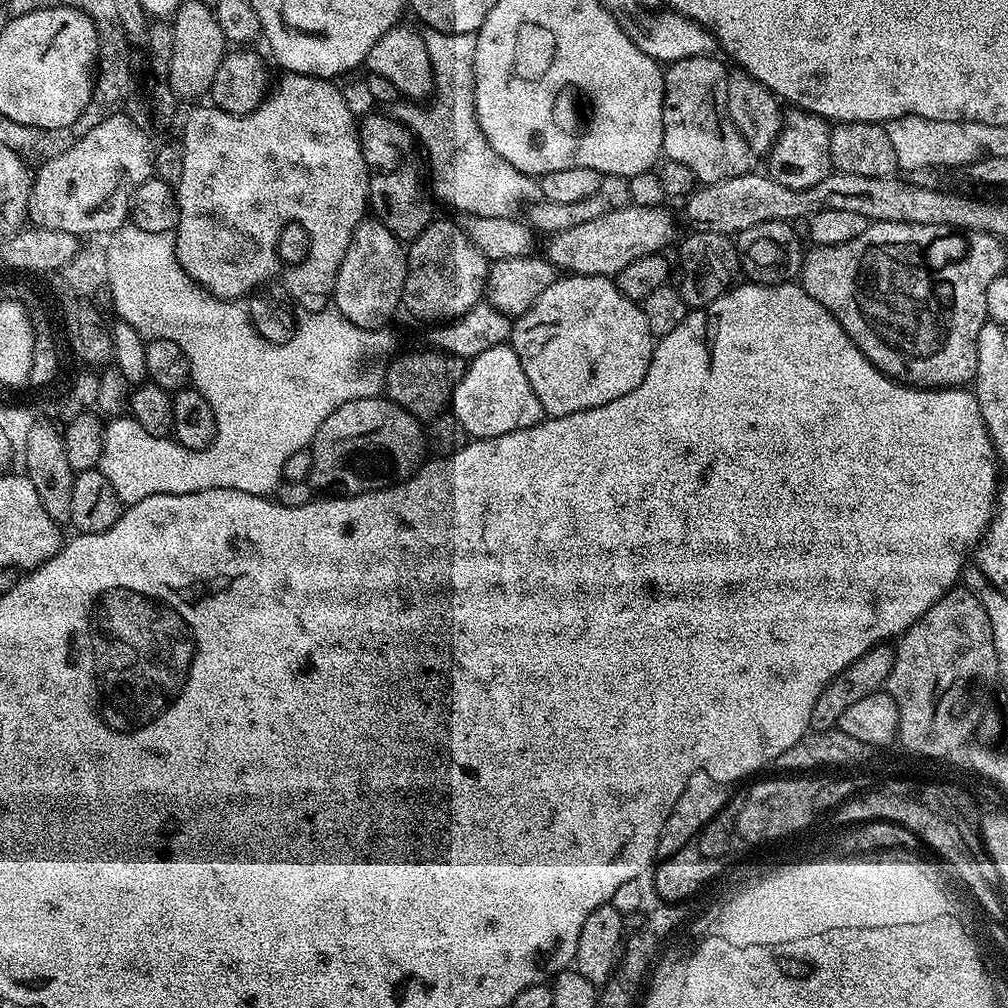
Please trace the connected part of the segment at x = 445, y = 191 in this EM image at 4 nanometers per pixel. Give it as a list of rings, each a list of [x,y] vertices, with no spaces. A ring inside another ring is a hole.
[[[428,30],[422,37],[426,54],[432,63],[432,87],[436,101],[429,112],[414,113],[406,120],[406,124],[414,130],[422,148],[424,143],[428,151],[428,160],[432,163],[430,184],[435,199],[445,200],[450,207],[457,208],[457,213],[466,216],[512,216],[523,200],[532,202],[537,199],[538,184],[533,177],[514,170],[508,162],[498,158],[480,131],[480,123],[476,120],[476,104],[472,101],[475,35],[470,32]]]

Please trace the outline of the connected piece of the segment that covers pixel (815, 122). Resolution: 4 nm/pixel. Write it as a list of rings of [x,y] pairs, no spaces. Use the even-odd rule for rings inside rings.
[[[792,110],[783,117],[783,127],[777,134],[772,149],[766,156],[767,175],[777,180],[795,192],[801,192],[808,187],[822,182],[833,171],[830,158],[830,131],[829,121],[822,116],[815,116],[812,112]]]

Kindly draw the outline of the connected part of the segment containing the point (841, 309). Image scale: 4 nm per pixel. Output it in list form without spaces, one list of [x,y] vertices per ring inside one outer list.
[[[875,221],[869,223],[868,228],[854,242],[842,242],[842,246],[812,246],[803,253],[800,262],[800,275],[798,283],[810,298],[814,298],[826,311],[846,330],[846,334],[866,354],[866,358],[884,375],[892,380],[913,388],[958,388],[968,383],[976,374],[976,343],[978,330],[988,320],[986,310],[986,292],[990,282],[1001,275],[1000,263],[1004,260],[1005,246],[999,239],[986,233],[965,234],[963,231],[946,228],[942,225],[912,225],[898,222]]]

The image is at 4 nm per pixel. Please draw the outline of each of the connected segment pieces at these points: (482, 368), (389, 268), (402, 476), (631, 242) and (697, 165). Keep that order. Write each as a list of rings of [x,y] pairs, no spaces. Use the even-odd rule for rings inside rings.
[[[508,342],[482,350],[482,354],[467,361],[464,376],[452,391],[450,414],[462,422],[469,437],[478,440],[526,430],[545,419],[542,402],[538,402],[526,378],[526,370],[522,370],[522,362],[518,362],[518,354],[514,354]]]
[[[365,218],[352,231],[350,246],[336,271],[335,309],[359,328],[380,330],[396,311],[401,311],[408,257],[405,245],[375,218]]]
[[[383,395],[367,396],[338,406],[338,410],[334,410],[330,418],[326,418],[322,426],[318,426],[318,434],[312,439],[310,451],[312,461],[307,481],[317,493],[327,494],[332,498],[357,496],[367,492],[380,492],[409,480],[425,459],[426,432],[421,421],[402,410],[394,401]]]
[[[629,203],[626,208],[606,210],[591,222],[582,222],[582,226],[570,226],[570,230],[551,233],[547,237],[546,259],[564,274],[615,278],[622,266],[630,266],[634,258],[663,253],[664,247],[672,239],[677,239],[676,224],[666,209],[664,206],[647,208]]]
[[[715,55],[682,58],[669,63],[663,69],[664,101],[662,102],[662,152],[674,162],[682,162],[682,166],[690,166],[697,181],[713,184],[726,178],[738,178],[753,171],[754,153],[744,140],[743,135],[729,120],[725,111],[727,102],[727,84],[729,69],[724,69],[725,61]]]

